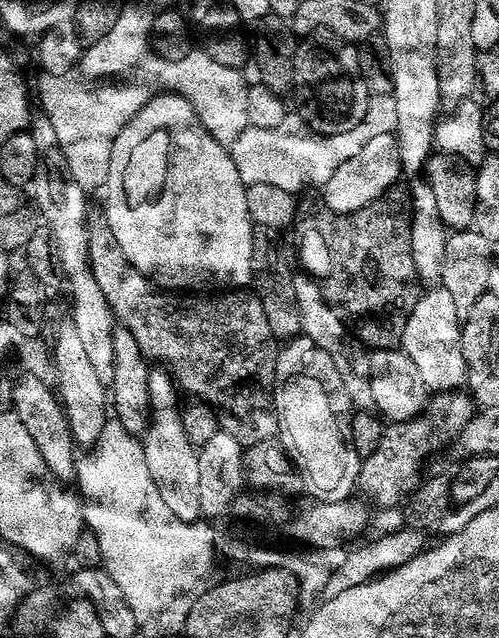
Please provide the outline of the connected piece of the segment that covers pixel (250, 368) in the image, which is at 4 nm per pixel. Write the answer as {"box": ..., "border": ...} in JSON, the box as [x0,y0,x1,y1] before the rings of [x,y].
{"box":[88,221,280,448],"border":[[[94,221],[90,225],[90,236],[88,237],[88,257],[90,258],[90,268],[96,277],[96,285],[100,285],[100,293],[104,293],[104,297],[108,301],[108,305],[114,311],[115,320],[120,321],[121,326],[126,327],[132,333],[132,337],[136,337],[136,345],[140,345],[143,355],[147,360],[156,362],[158,365],[165,365],[172,372],[179,388],[183,392],[186,391],[190,395],[195,395],[195,400],[208,403],[218,413],[219,428],[228,433],[232,433],[232,437],[236,437],[236,441],[242,443],[243,448],[251,447],[257,443],[269,443],[278,434],[278,412],[274,409],[274,385],[276,373],[276,361],[280,350],[279,340],[274,338],[272,329],[268,326],[268,317],[264,314],[264,305],[260,305],[258,296],[250,289],[226,289],[221,293],[167,293],[165,290],[159,289],[155,284],[151,283],[146,276],[140,273],[140,269],[136,269],[124,257],[124,249],[120,249],[120,245],[116,242],[116,237],[112,237],[112,229],[104,221]]]}

